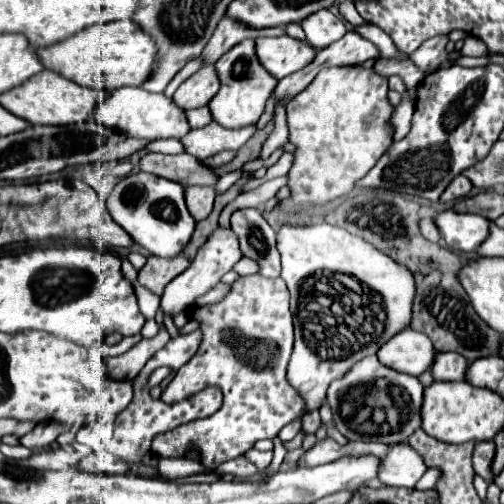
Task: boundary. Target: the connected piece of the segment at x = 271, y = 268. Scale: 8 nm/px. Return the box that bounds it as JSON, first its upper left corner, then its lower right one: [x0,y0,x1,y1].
[230,209,280,277]

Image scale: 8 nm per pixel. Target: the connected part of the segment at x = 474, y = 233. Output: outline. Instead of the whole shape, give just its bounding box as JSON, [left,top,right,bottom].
[434,209,488,251]

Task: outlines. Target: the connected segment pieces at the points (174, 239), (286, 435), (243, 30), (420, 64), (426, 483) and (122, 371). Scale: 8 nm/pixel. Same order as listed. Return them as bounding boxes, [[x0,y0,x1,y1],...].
[[106,173,194,257],[278,419,302,443],[200,17,250,67],[408,37,448,71],[414,469,440,491],[106,325,170,381]]

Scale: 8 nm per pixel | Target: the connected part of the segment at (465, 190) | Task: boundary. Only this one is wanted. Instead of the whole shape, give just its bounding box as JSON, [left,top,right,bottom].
[440,175,472,203]

